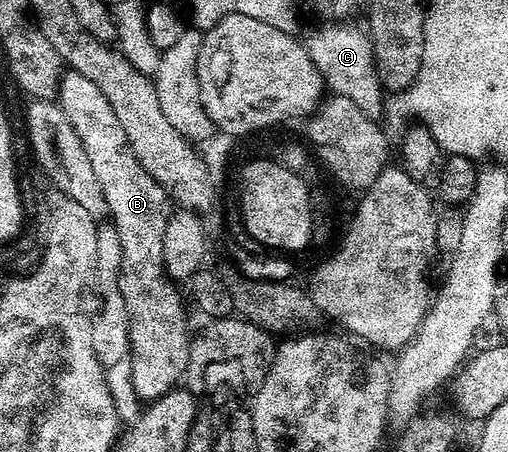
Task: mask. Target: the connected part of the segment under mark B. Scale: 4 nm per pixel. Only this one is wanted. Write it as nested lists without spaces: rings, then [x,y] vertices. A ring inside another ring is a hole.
[[[65,70],[60,76],[58,102],[66,121],[74,125],[74,133],[78,133],[82,149],[86,149],[86,157],[90,157],[107,214],[112,214],[110,222],[122,247],[116,276],[122,301],[126,301],[134,393],[140,401],[159,399],[185,378],[190,344],[184,303],[176,288],[179,286],[165,275],[162,261],[162,237],[170,214],[169,192],[142,169],[126,141],[122,125],[118,125],[118,117],[114,117],[114,109],[110,109],[110,101],[106,101],[102,89],[98,89],[90,77]]]

